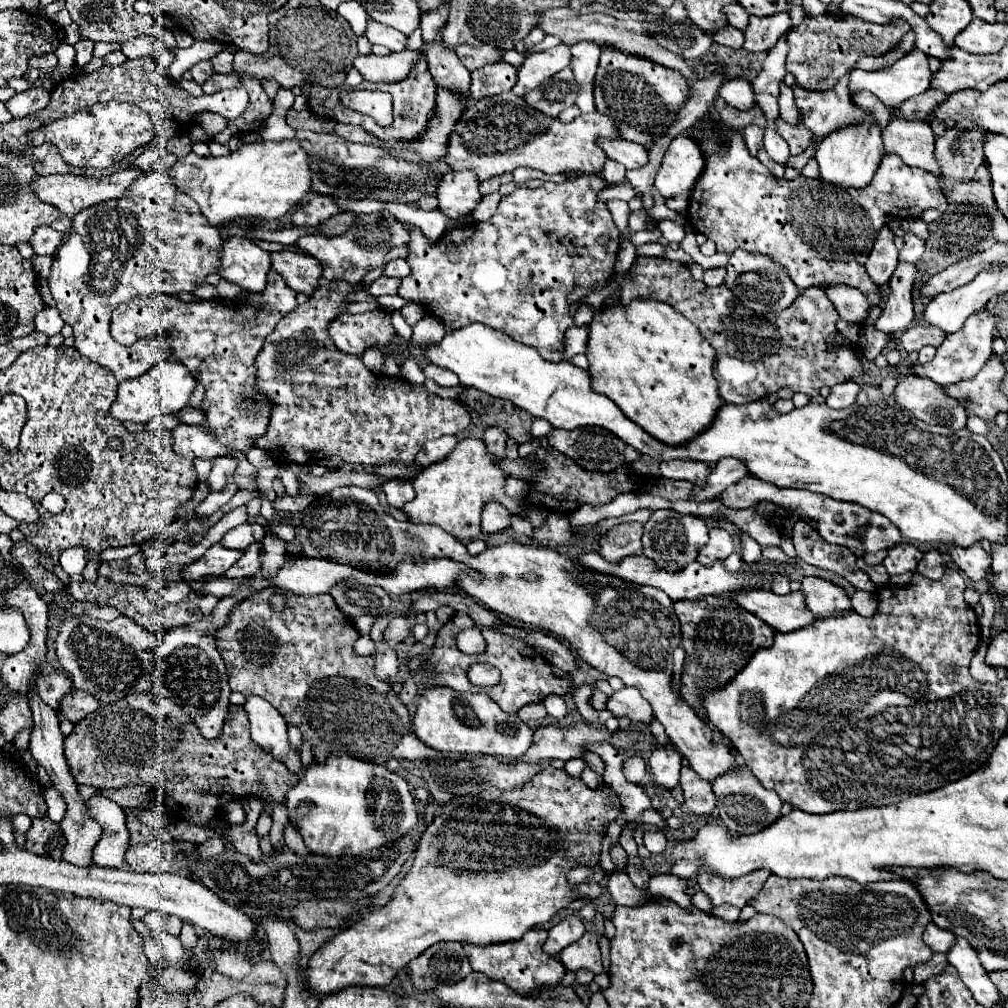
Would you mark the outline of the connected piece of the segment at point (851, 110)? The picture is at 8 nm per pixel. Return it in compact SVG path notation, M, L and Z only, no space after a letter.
M847 75L829 91L809 91L809 89L799 87L799 85L793 85L791 89L795 93L795 105L797 105L799 115L801 115L801 125L805 125L819 139L831 135L837 129L843 129L843 127L849 127L855 123L875 123L873 115L869 115L867 111L863 111L861 107L857 107L851 101L849 91L847 91Z

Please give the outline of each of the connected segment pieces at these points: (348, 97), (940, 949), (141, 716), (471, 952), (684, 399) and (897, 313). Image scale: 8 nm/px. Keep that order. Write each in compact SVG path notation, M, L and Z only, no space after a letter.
M343 91L341 103L347 109L369 115L381 127L389 127L393 123L393 101L391 101L389 93L383 93L383 91Z
M935 923L927 925L927 931L923 933L923 941L935 951L935 953L949 953L949 949L955 943L955 935L951 931L939 929Z
M131 693L113 705L101 707L83 721L79 721L69 737L65 737L65 755L77 785L109 787L119 789L127 785L147 785L159 791L161 797L171 797L175 807L161 813L167 823L187 821L201 827L209 827L213 821L221 819L221 811L227 803L241 801L247 797L257 797L265 807L283 803L287 791L299 783L297 773L289 771L283 761L277 761L269 751L263 751L249 735L249 723L243 707L229 705L223 731L217 739L203 739L191 715L187 715L179 705L171 705L165 699L149 693Z
M531 929L513 943L501 943L497 947L465 947L465 953L473 971L481 971L489 979L505 983L519 995L535 995L541 991L541 987L555 987L567 971L557 957L543 953L541 945L545 939L547 929Z
M635 299L635 303L627 307L605 305L601 311L595 311L593 321L589 323L587 359L591 365L593 389L613 399L631 421L667 445L679 447L701 435L701 431L711 427L721 405L725 405L717 391L717 379L713 377L715 349L691 321L677 313L669 303Z
M899 263L889 285L891 295L881 311L881 315L873 321L875 329L883 333L897 333L909 327L913 321L913 301L911 301L911 289L915 281L915 265Z

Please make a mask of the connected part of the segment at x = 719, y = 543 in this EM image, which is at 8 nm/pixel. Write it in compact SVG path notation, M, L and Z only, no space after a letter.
M713 527L709 531L709 541L707 545L699 551L697 555L697 561L703 563L703 565L711 565L715 559L725 559L733 553L733 539L731 535L725 531L725 529L719 529L719 527Z

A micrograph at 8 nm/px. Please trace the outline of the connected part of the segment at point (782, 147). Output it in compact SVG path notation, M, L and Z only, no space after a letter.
M767 125L765 129L765 149L769 153L769 157L779 163L779 165L787 165L791 153L789 153L789 147L787 143L781 139L781 135L777 133L775 125Z

